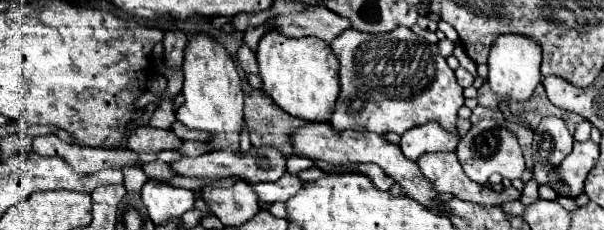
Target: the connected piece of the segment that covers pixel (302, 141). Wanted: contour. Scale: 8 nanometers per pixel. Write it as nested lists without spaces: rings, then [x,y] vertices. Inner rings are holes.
[[[311,123],[311,125],[305,125],[305,127],[297,129],[291,135],[291,139],[293,139],[295,155],[309,157],[309,159],[321,159],[321,161],[327,161],[327,163],[331,163],[335,167],[347,165],[347,163],[375,163],[401,187],[401,191],[407,197],[417,199],[425,207],[433,205],[433,199],[435,199],[437,193],[433,191],[431,183],[421,175],[417,163],[415,161],[407,161],[407,157],[403,157],[401,149],[399,149],[399,145],[387,143],[381,135],[357,133],[357,131],[339,133],[329,123]]]

